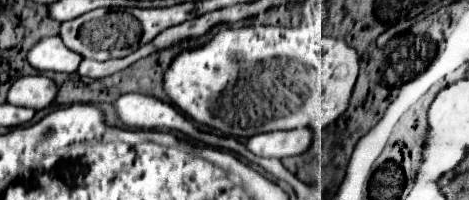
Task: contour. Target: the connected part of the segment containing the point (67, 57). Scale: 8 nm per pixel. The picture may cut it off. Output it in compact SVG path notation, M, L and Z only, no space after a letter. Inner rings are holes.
M43 37L27 51L27 61L39 71L73 73L77 71L81 57L69 51L59 37Z

